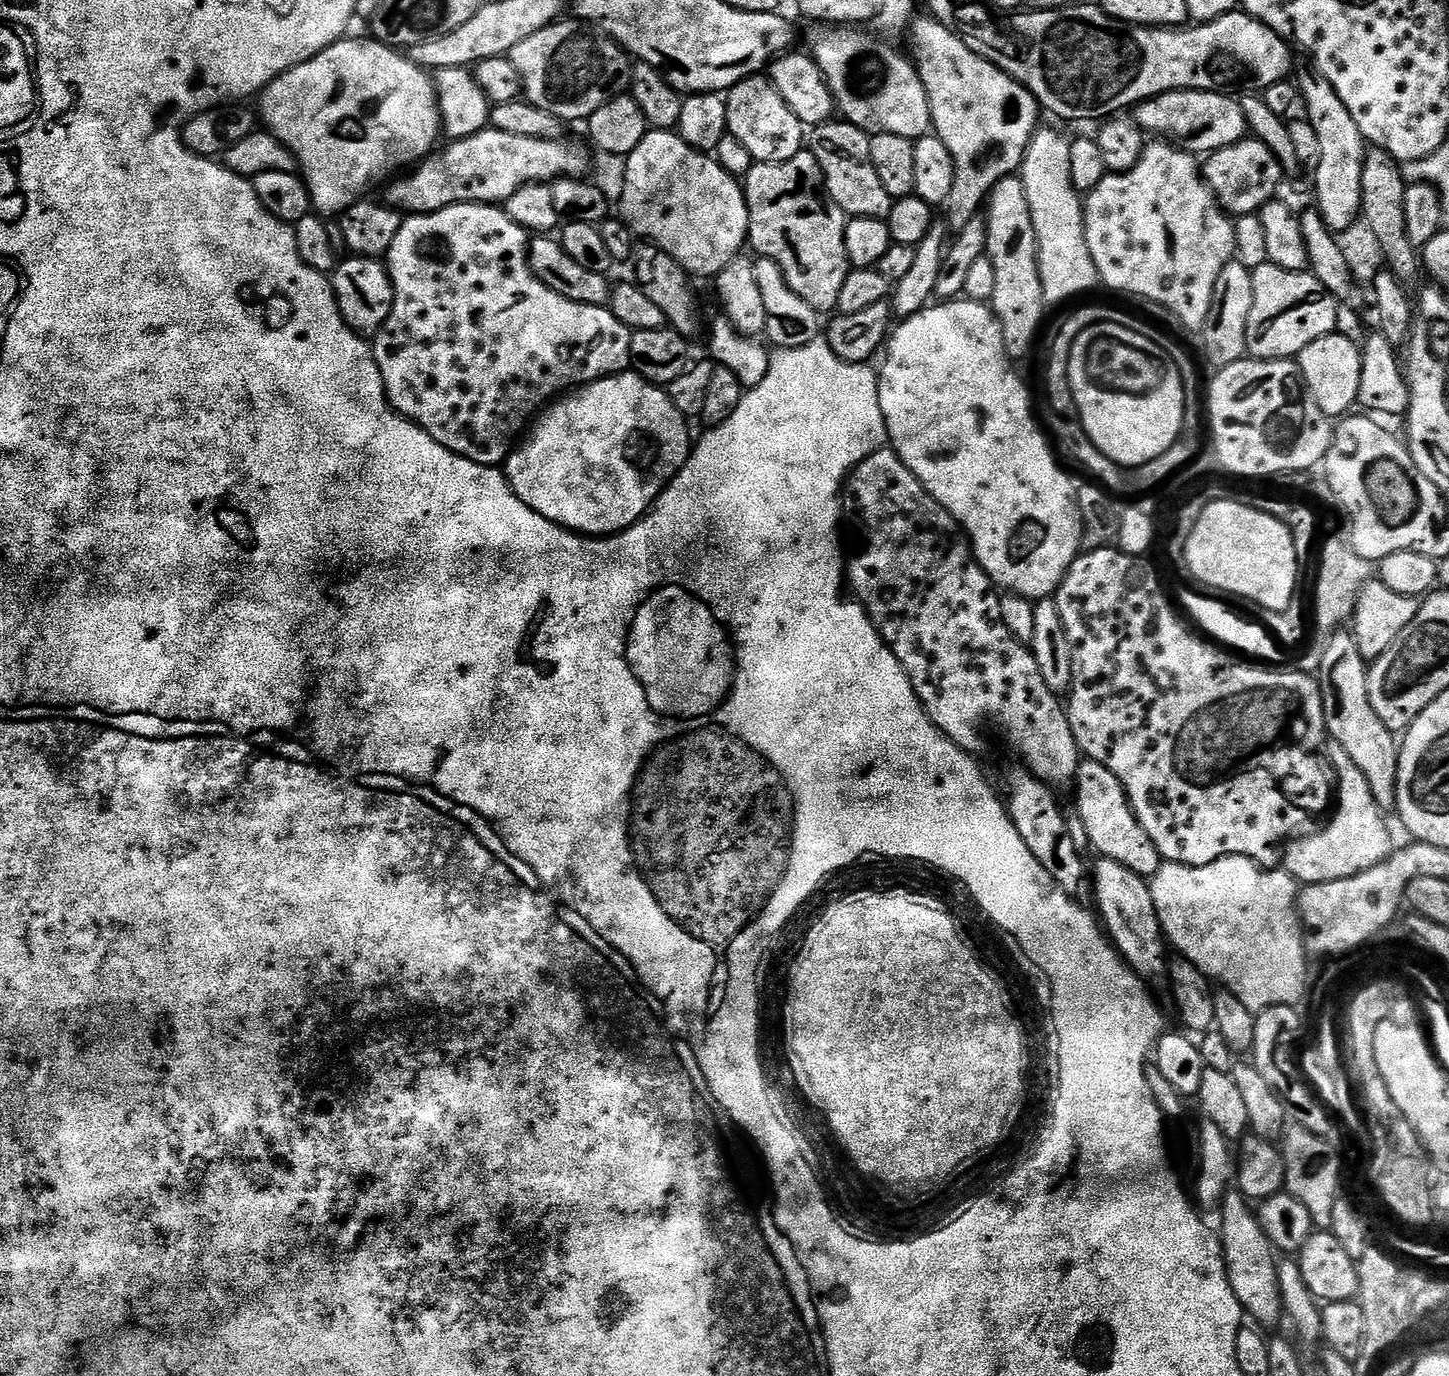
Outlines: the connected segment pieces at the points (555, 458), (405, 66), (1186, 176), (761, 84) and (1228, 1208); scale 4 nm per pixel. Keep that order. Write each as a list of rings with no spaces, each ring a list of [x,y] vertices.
[[[625,370],[614,376],[605,376],[602,380],[595,380],[592,384],[577,387],[575,390],[561,395],[535,417],[534,423],[527,429],[526,435],[508,453],[506,461],[508,485],[512,487],[514,494],[518,494],[518,498],[522,498],[522,502],[526,502],[526,506],[530,506],[530,510],[542,514],[542,518],[550,518],[550,522],[561,524],[564,528],[569,528],[571,532],[578,532],[585,536],[615,536],[617,532],[626,531],[632,524],[638,523],[641,518],[648,515],[657,498],[679,474],[684,463],[688,461],[694,447],[694,436],[692,440],[691,434],[688,433],[688,424],[689,421],[680,415],[680,411],[674,406],[674,402],[661,385],[643,380],[641,376],[637,376],[631,370]]]
[[[341,38],[335,44],[331,44],[326,50],[322,50],[314,58],[310,58],[290,70],[286,70],[278,78],[271,80],[258,96],[258,101],[260,100],[258,116],[262,121],[263,127],[271,132],[274,138],[278,138],[278,142],[285,144],[294,153],[299,171],[302,173],[302,179],[308,185],[308,193],[312,199],[313,209],[328,218],[345,212],[351,204],[357,203],[367,193],[364,191],[375,180],[380,180],[383,176],[388,175],[388,177],[391,177],[393,174],[399,173],[409,166],[419,164],[421,160],[425,159],[437,147],[436,139],[441,139],[442,136],[440,108],[436,105],[436,85],[433,77],[425,69],[419,68],[414,61],[409,60],[407,55],[401,54],[397,49],[389,48],[387,44],[381,44],[375,38],[367,38],[368,40],[348,39]]]
[[[1171,142],[1145,143],[1138,166],[1129,172],[1105,176],[1092,192],[1087,193],[1082,207],[1086,246],[1090,246],[1090,258],[1094,258],[1100,284],[1116,292],[1141,296],[1152,304],[1161,304],[1180,319],[1182,327],[1189,328],[1192,334],[1199,333],[1206,322],[1206,314],[1210,314],[1214,282],[1218,282],[1218,274],[1233,263],[1236,255],[1236,225],[1205,182],[1201,161]]]
[[[763,75],[748,76],[738,82],[726,96],[727,135],[738,138],[746,150],[750,150],[753,161],[762,164],[777,164],[794,158],[805,147],[806,126],[786,106],[782,94],[772,85],[771,79]]]
[[[1232,1191],[1225,1195],[1218,1208],[1221,1212],[1218,1235],[1220,1243],[1224,1245],[1224,1265],[1228,1281],[1245,1313],[1251,1319],[1253,1316],[1257,1325],[1265,1329],[1275,1329],[1281,1317],[1285,1315],[1283,1298],[1280,1296],[1279,1276],[1276,1273],[1278,1256],[1262,1230],[1253,1205],[1251,1208],[1248,1205],[1251,1203],[1239,1191]]]

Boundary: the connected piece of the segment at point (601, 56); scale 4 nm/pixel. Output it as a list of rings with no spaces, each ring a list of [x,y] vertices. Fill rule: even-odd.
[[[561,18],[546,30],[530,34],[526,42],[514,46],[510,59],[520,75],[523,99],[565,122],[587,121],[606,102],[625,95],[634,67],[628,53],[612,37],[575,18]]]

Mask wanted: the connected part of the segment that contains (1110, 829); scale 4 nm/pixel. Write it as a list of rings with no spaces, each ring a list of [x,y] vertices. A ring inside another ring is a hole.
[[[1085,759],[1076,771],[1075,788],[1074,810],[1082,818],[1082,826],[1086,826],[1089,845],[1093,849],[1097,848],[1103,859],[1122,862],[1122,866],[1126,866],[1126,870],[1134,870],[1134,874],[1145,878],[1155,875],[1162,863],[1160,851],[1154,842],[1150,842],[1150,834],[1142,830],[1122,782],[1118,782],[1118,778],[1114,778],[1106,766]]]

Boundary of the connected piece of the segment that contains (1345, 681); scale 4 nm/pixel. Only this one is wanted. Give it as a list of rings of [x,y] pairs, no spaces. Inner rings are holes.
[[[1344,630],[1337,631],[1329,637],[1329,640],[1330,642],[1320,660],[1320,672],[1318,671],[1320,689],[1323,692],[1323,712],[1326,718],[1327,735],[1333,740],[1333,743],[1342,746],[1350,754],[1351,761],[1365,775],[1381,812],[1385,814],[1393,813],[1396,809],[1397,762],[1399,760],[1397,737],[1374,714],[1374,708],[1369,703],[1368,664],[1358,650],[1356,640],[1353,639],[1351,633]]]

